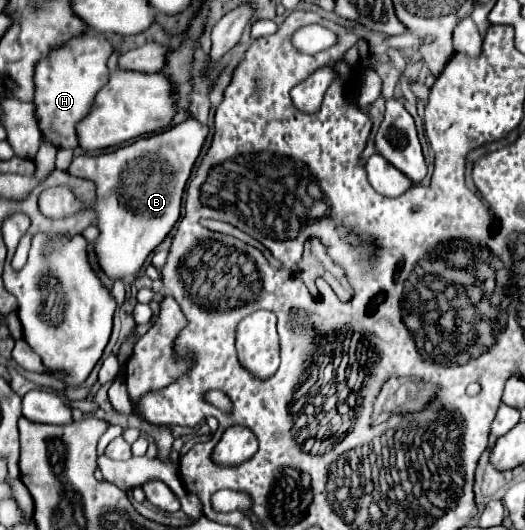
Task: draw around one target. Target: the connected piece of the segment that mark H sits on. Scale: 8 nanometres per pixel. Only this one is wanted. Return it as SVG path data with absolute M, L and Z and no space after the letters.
M85 34L71 38L65 46L51 52L49 58L41 60L35 70L35 104L37 104L37 122L43 138L57 148L79 150L77 142L77 122L89 114L93 98L101 86L109 80L107 58L113 54L105 34Z

